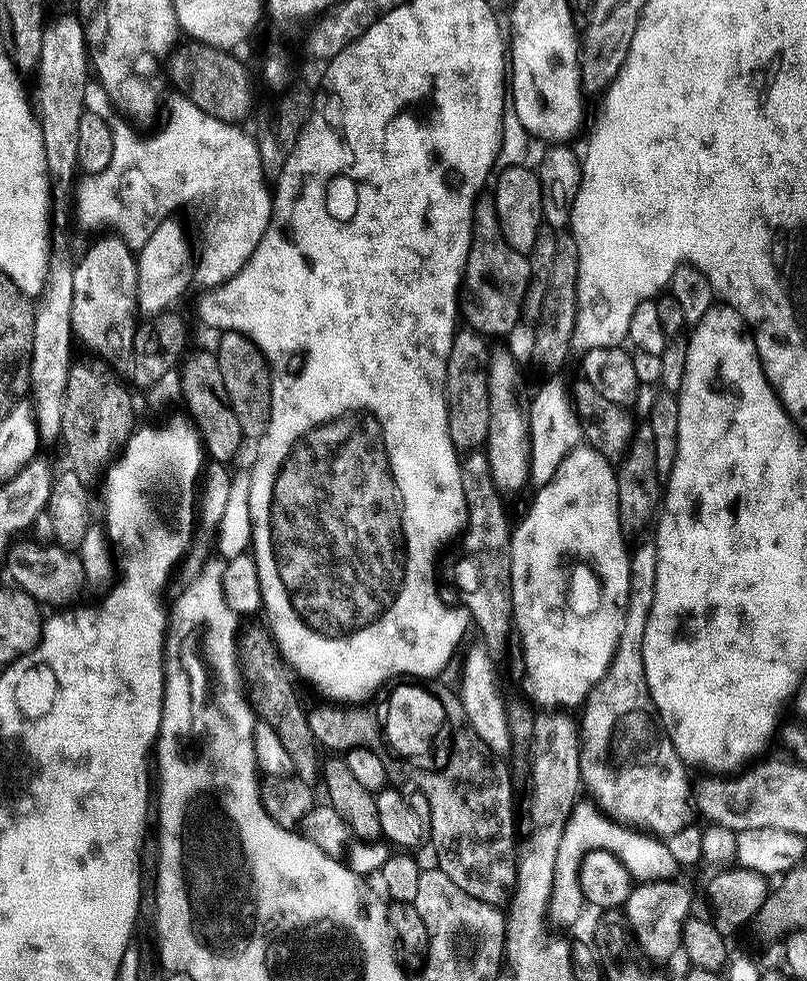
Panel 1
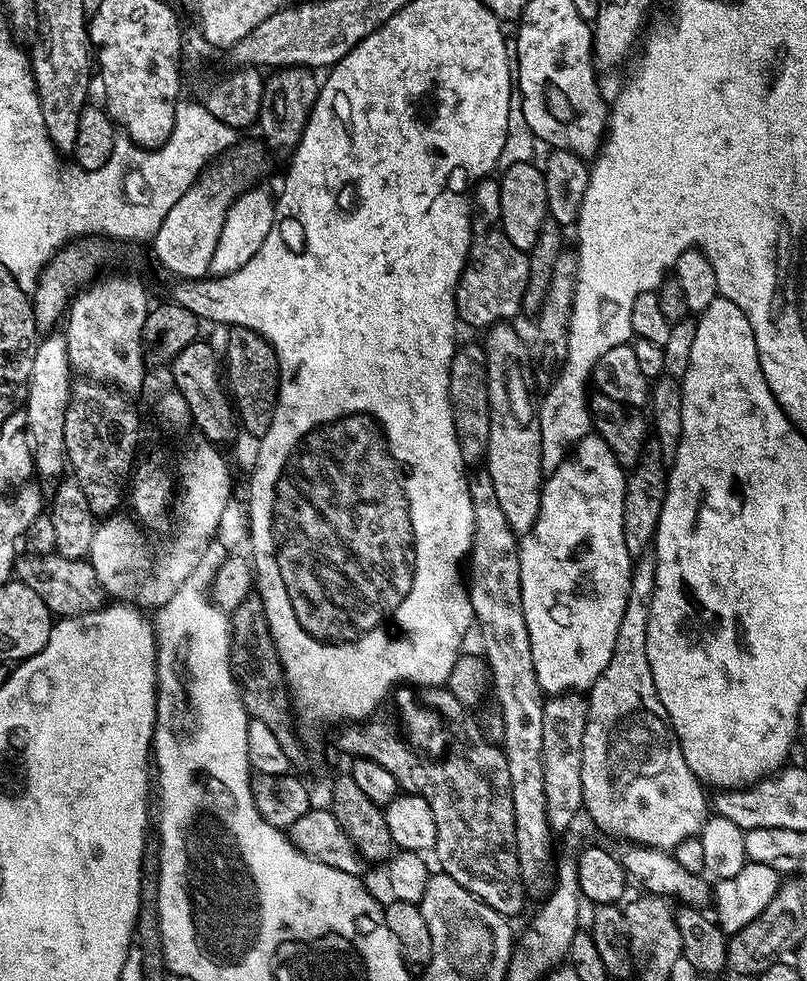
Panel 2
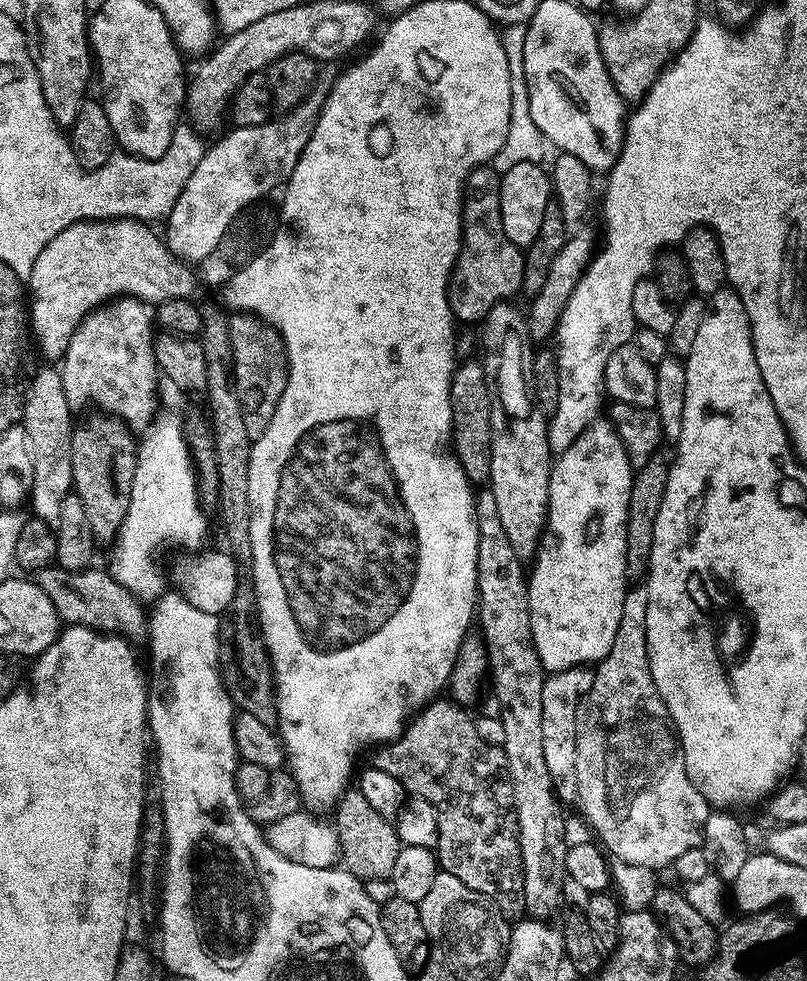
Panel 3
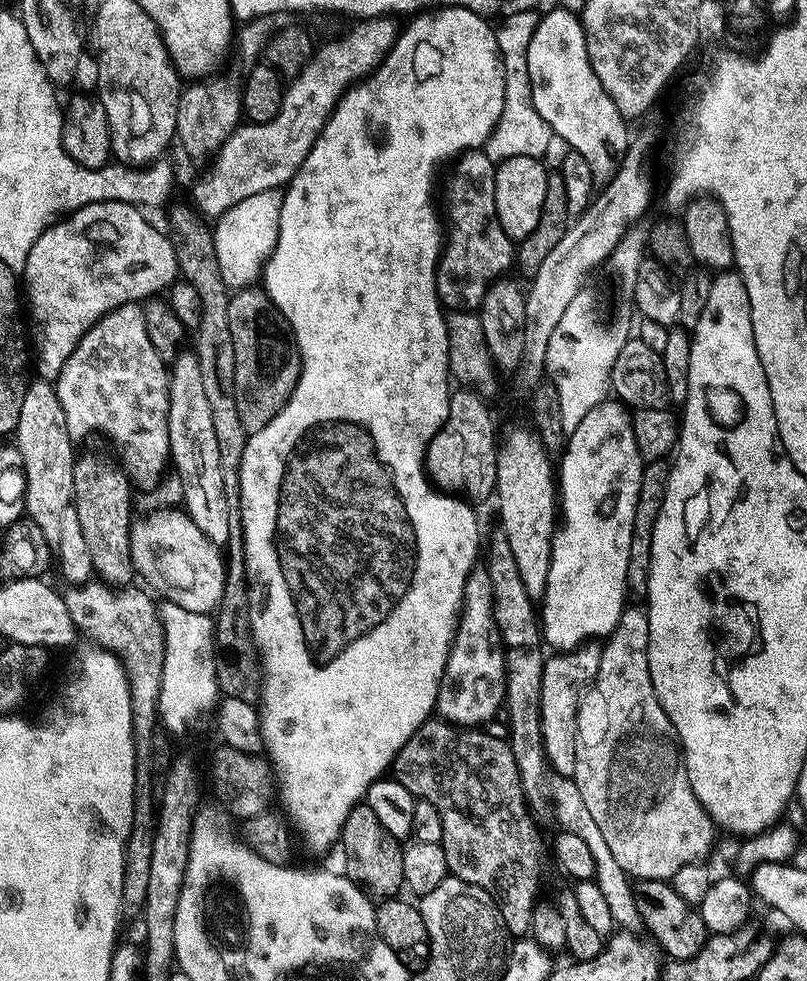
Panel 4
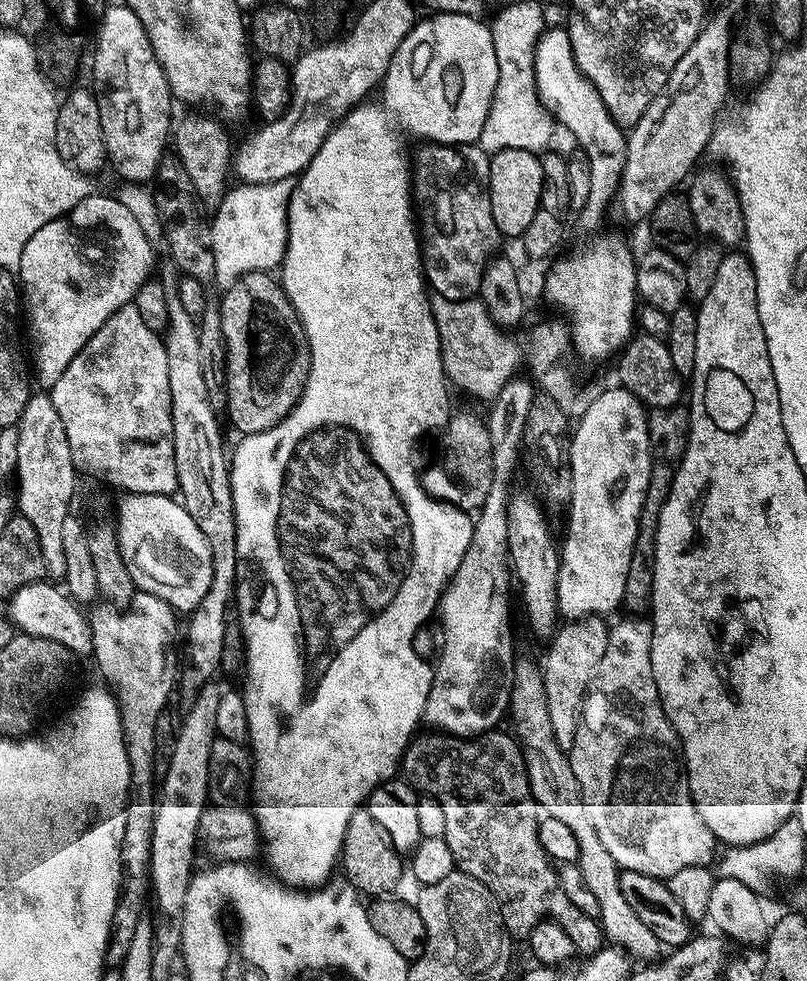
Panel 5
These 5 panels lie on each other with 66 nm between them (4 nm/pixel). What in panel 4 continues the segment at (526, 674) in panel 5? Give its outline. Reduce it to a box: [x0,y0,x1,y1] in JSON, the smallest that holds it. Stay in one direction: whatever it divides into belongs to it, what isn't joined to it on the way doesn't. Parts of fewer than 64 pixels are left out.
[550,776,641,930]

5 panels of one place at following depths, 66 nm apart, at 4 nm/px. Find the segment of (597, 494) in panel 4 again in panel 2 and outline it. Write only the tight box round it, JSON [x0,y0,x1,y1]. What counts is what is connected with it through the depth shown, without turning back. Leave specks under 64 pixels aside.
[518,434,633,694]

